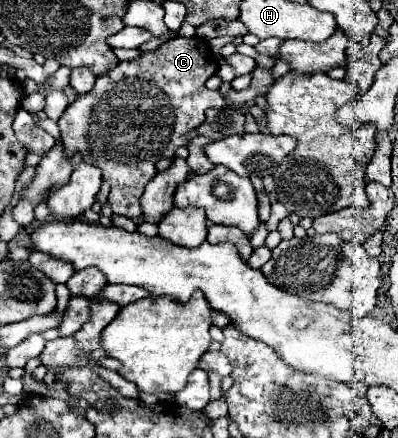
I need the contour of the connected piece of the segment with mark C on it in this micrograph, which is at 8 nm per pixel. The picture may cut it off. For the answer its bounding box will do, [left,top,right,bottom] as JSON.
[59,36,229,218]

